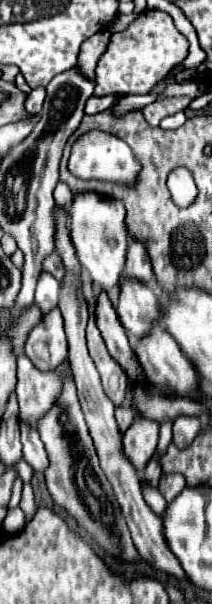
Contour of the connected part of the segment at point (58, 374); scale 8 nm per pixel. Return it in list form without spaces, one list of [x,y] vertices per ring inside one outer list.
[[[25,354],[17,358],[16,395],[19,405],[19,418],[31,428],[37,428],[37,420],[45,416],[63,392],[65,374],[71,374],[69,360],[61,362],[55,370],[37,370]]]

